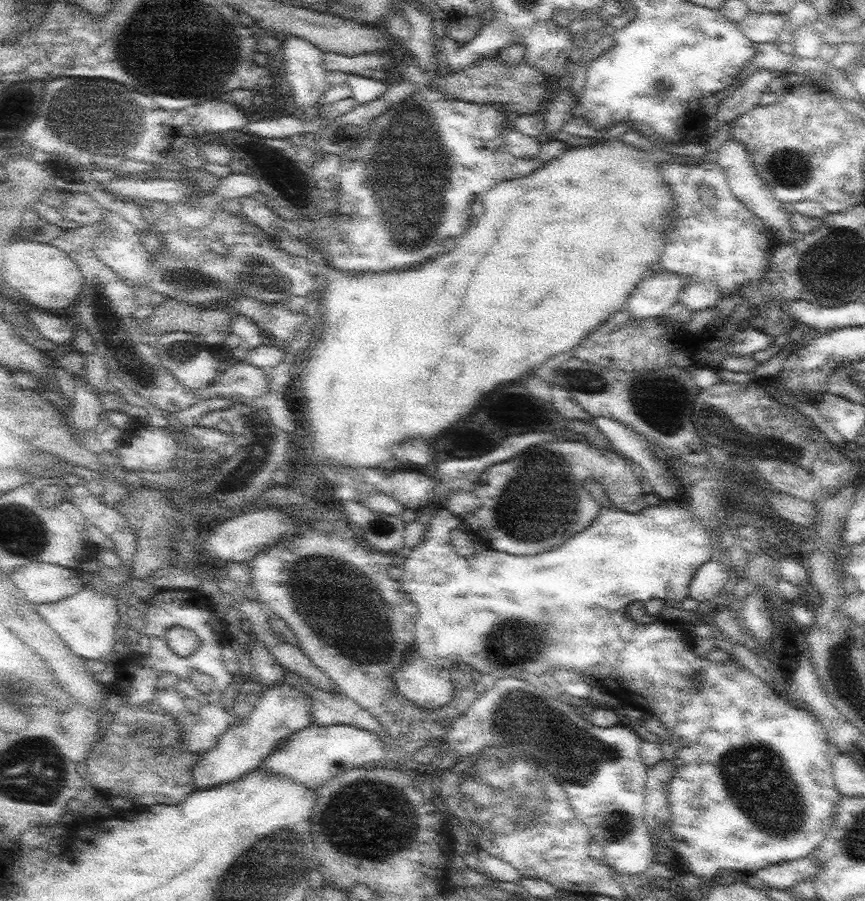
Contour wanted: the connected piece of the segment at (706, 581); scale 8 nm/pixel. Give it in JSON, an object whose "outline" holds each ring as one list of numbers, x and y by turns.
{"outline":[[718,561,706,562,696,572,694,580,690,582,690,590,688,595,698,601,706,601,712,603,714,596,723,590,726,584,728,575,728,568]]}

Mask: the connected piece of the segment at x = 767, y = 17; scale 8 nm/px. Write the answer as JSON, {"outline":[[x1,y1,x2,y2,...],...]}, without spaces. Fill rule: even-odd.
{"outline":[[751,11,737,26,749,40,759,45,774,43,784,24,778,14]]}

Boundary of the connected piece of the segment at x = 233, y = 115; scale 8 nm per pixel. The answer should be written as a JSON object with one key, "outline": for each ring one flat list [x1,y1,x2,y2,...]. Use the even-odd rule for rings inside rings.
{"outline":[[215,99,198,105,187,131,192,138,196,139,204,133,216,134,242,129,248,122,250,122,248,114,244,114,237,105]]}

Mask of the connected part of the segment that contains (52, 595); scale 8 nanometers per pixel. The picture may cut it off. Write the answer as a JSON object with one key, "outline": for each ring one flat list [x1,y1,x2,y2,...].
{"outline":[[44,562,20,566,14,570,12,578,32,604,64,600,78,594,88,585,88,576,78,576,78,572,73,569]]}

